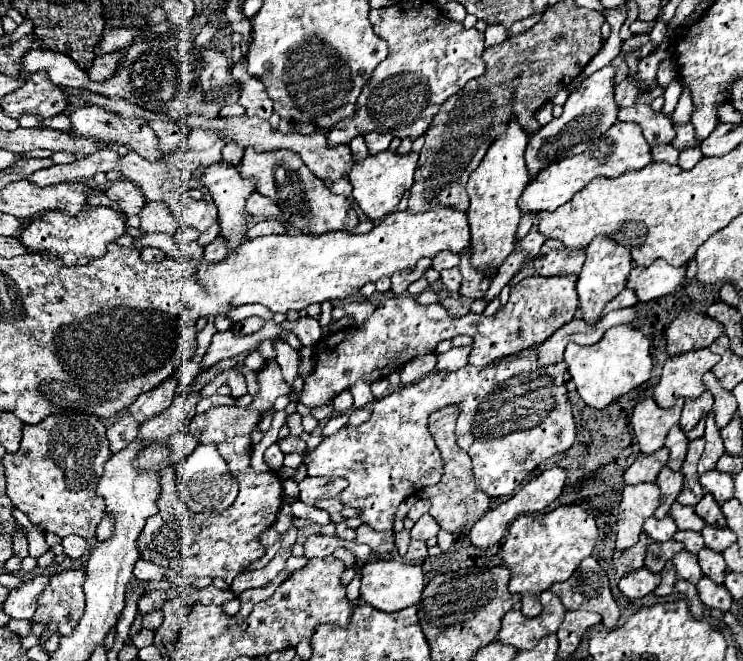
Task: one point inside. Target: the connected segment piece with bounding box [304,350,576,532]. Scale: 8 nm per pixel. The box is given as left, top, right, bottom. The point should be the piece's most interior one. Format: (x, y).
(511, 416)

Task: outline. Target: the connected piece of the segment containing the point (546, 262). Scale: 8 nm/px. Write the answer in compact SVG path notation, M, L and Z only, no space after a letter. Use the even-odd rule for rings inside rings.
M546 240L536 256L536 272L540 276L566 276L580 274L584 250L566 250L558 240Z

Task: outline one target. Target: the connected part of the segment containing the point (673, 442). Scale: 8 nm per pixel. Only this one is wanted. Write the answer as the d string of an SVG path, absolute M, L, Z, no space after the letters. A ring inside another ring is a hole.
M676 426L670 428L668 436L666 436L666 448L670 450L670 458L668 458L668 468L670 470L680 470L684 458L686 458L686 448L688 448L688 438L684 436L684 432Z

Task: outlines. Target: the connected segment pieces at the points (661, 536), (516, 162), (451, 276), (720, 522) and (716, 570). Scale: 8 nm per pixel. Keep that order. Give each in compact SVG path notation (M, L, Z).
M650 516L650 518L644 522L644 532L646 532L652 540L656 540L656 542L666 542L666 540L670 540L676 530L678 530L678 528L676 528L676 524L674 524L674 520L672 520L670 516L666 516L664 520L656 520L654 516Z
M516 120L508 124L508 130L494 140L490 150L486 152L482 164L470 176L466 184L466 192L470 196L468 208L468 224L470 224L470 264L480 272L496 270L516 248L516 230L522 218L518 208L518 198L530 182L528 168L524 162L524 148L530 140Z
M450 268L450 270L440 272L440 280L444 282L444 286L446 286L446 288L450 288L450 290L458 290L458 288L460 288L458 268Z
M704 494L704 498L700 500L700 504L696 504L696 514L700 518L704 518L708 524L712 526L726 526L726 520L724 520L724 514L718 506L718 502L714 500L712 494Z
M702 548L698 552L698 560L700 560L700 568L704 572L704 576L712 578L716 584L724 582L724 572L726 572L726 564L720 552L712 552L710 548Z

